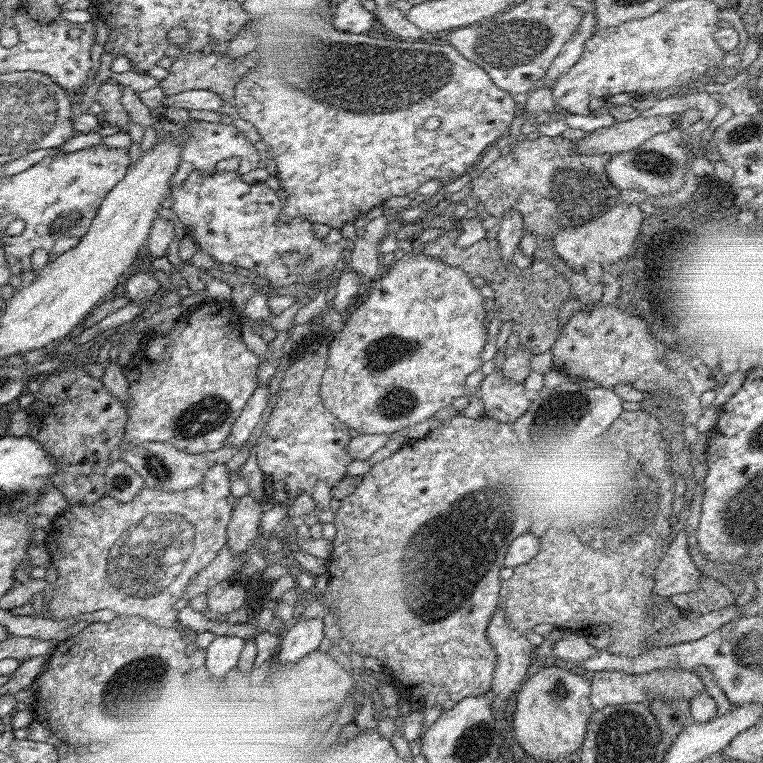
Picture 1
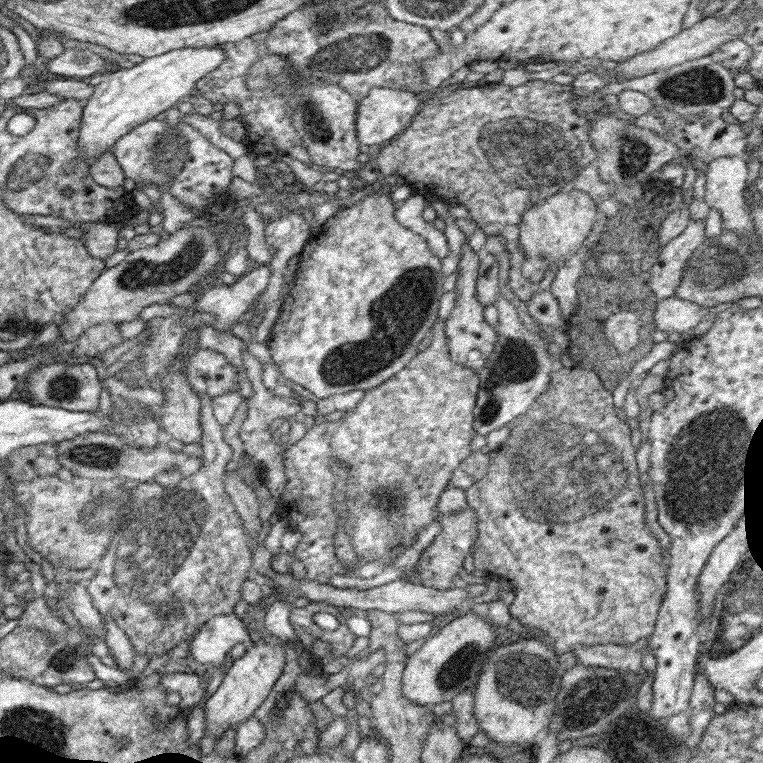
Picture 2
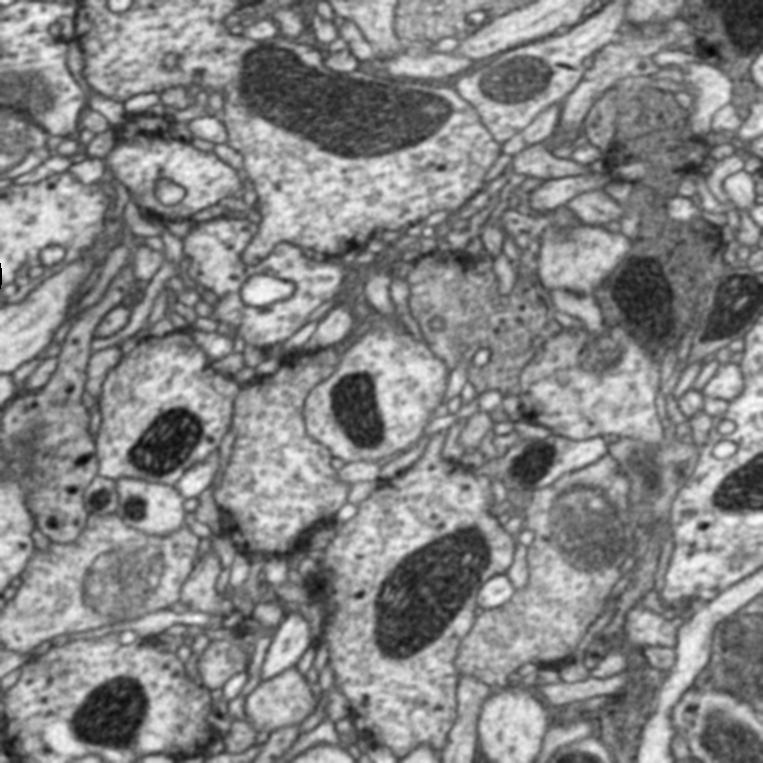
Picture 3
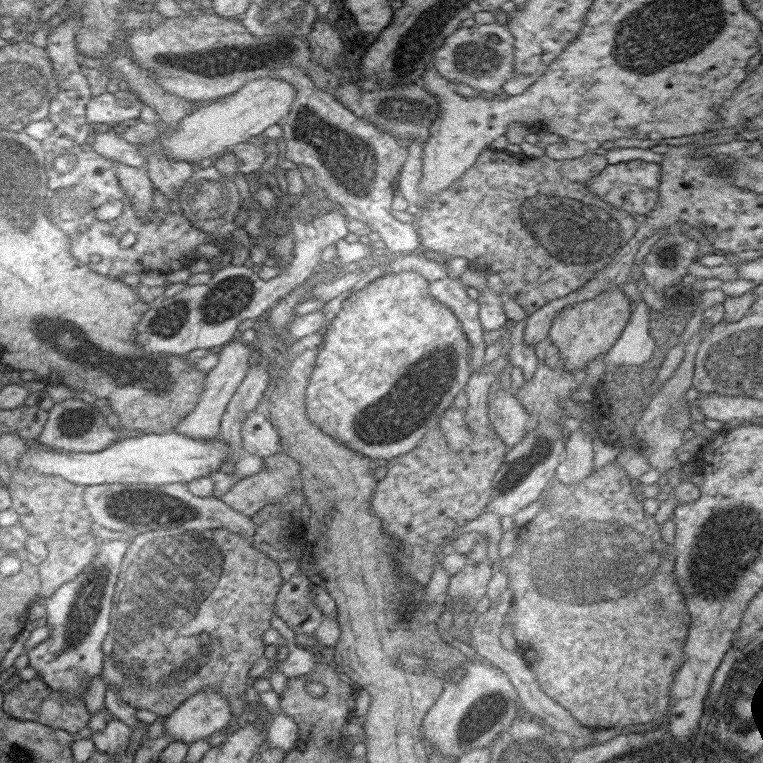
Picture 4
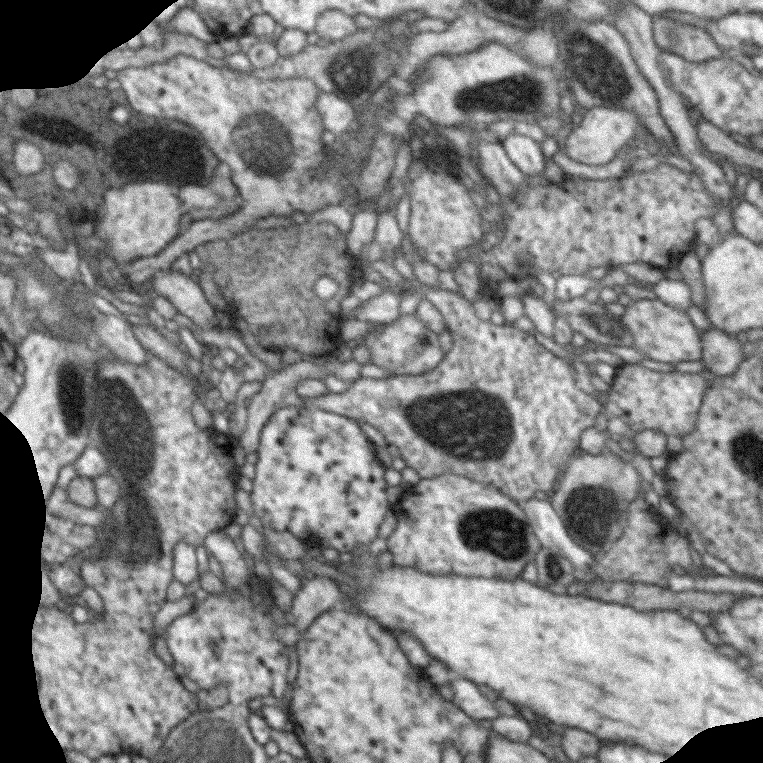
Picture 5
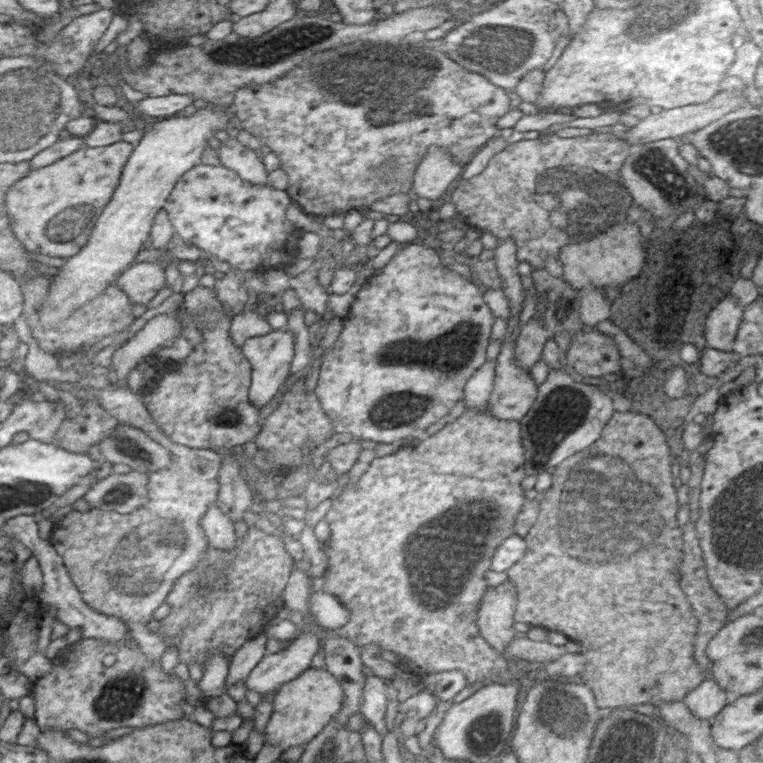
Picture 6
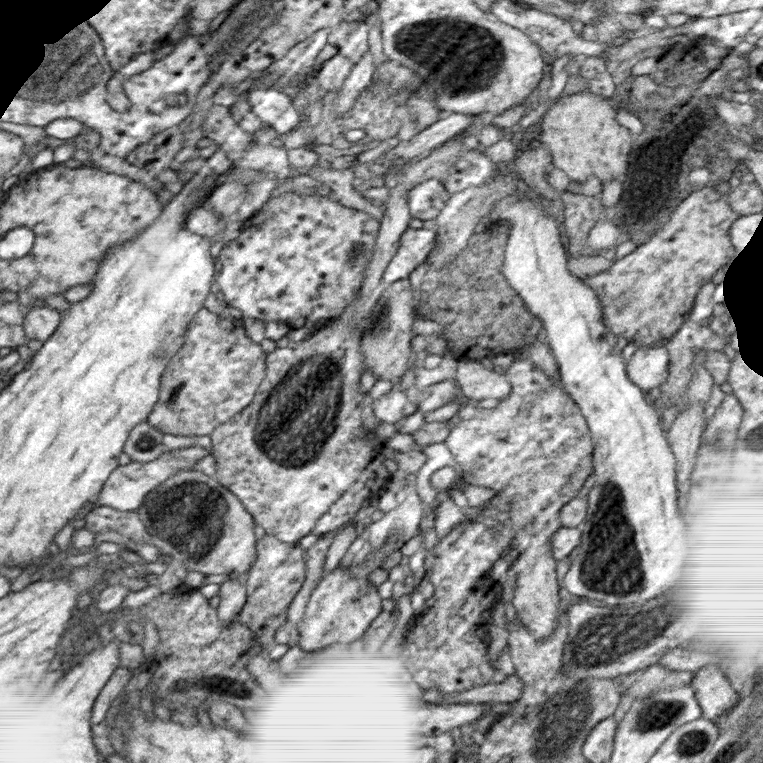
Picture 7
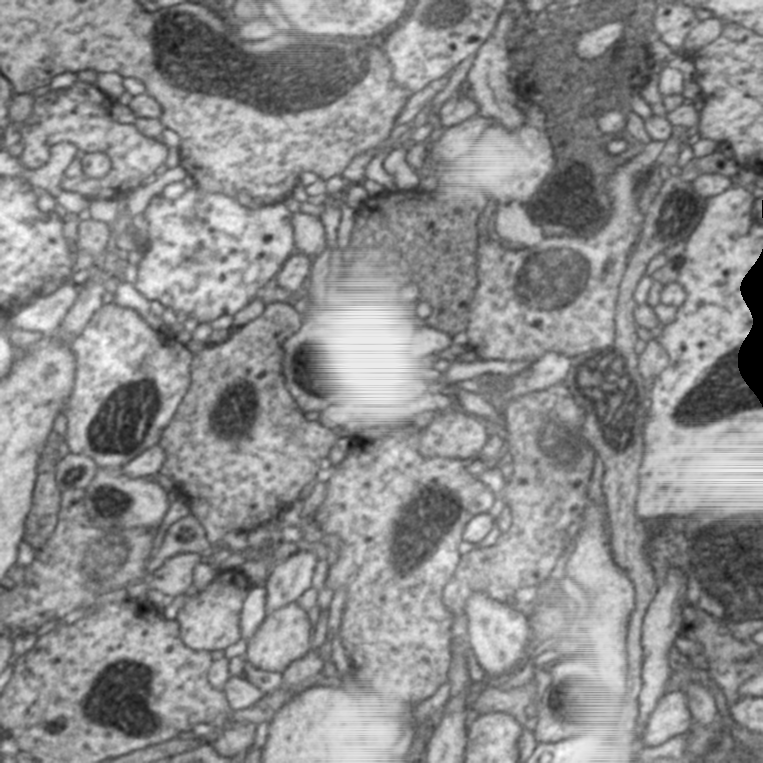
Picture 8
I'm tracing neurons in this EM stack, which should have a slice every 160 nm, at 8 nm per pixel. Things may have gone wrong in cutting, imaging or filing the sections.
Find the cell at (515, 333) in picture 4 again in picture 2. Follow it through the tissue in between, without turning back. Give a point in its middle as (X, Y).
(520, 370)

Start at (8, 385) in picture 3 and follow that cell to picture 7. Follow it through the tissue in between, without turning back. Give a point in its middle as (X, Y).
(41, 324)

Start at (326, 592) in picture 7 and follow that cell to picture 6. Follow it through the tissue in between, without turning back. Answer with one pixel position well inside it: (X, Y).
(301, 709)

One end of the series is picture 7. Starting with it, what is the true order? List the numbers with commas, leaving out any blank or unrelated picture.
7, 5, 8, 3, 1, 6, 2, 4

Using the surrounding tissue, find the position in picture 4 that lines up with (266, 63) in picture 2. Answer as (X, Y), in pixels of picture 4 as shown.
(316, 118)

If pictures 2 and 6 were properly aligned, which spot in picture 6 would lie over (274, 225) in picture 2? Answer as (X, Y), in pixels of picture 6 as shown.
(322, 274)

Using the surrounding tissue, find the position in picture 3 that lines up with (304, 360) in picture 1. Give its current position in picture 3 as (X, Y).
(280, 394)

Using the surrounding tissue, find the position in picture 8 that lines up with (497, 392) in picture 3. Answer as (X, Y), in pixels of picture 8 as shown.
(450, 331)

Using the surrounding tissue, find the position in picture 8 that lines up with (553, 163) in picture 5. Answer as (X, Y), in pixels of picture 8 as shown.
(471, 554)

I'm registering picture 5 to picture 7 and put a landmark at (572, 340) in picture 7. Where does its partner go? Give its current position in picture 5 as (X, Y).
(317, 186)

